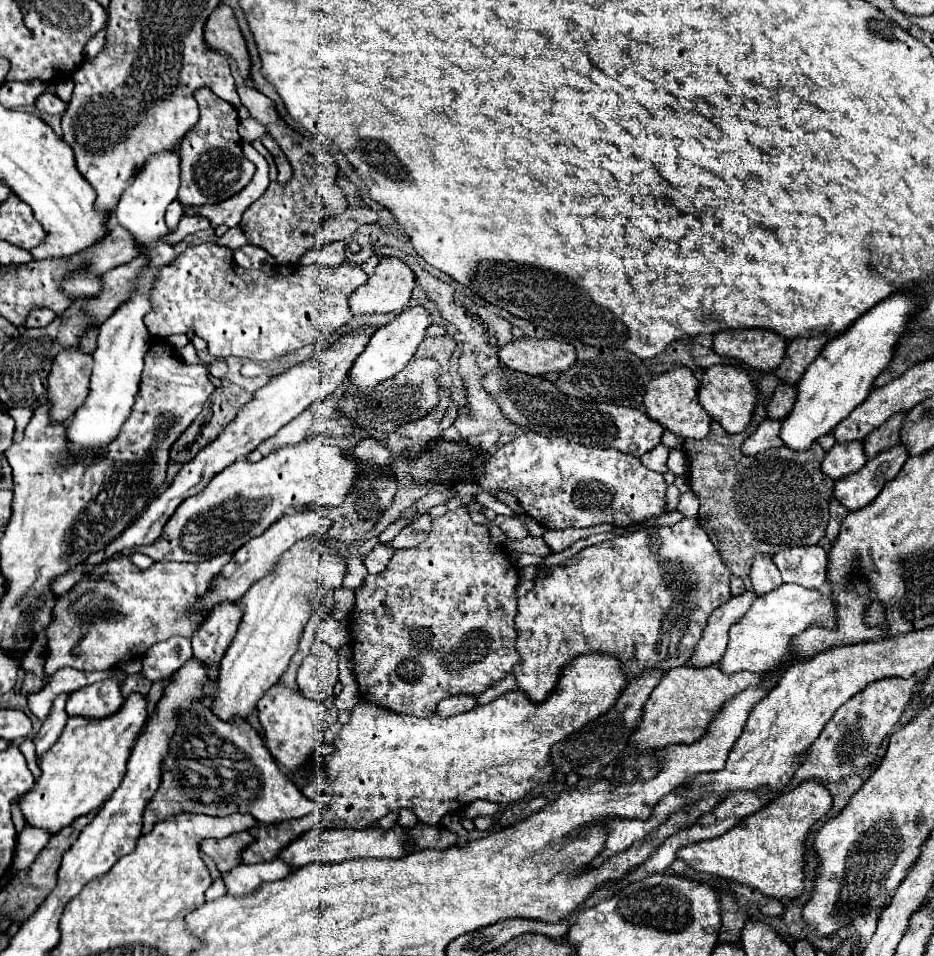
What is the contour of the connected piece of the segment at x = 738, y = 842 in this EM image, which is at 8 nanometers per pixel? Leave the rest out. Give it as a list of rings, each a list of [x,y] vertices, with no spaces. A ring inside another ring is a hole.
[[[804,780],[794,790],[788,790],[784,794],[780,794],[778,798],[774,798],[758,814],[752,814],[752,816],[744,818],[734,830],[730,830],[730,832],[726,832],[726,834],[722,834],[714,840],[704,840],[704,842],[684,846],[682,850],[678,850],[676,856],[698,872],[708,872],[708,874],[714,874],[714,876],[720,876],[720,878],[726,878],[726,880],[734,880],[738,884],[746,884],[746,886],[756,888],[762,894],[778,898],[778,900],[794,900],[804,890],[804,884],[802,884],[804,866],[806,866],[804,842],[808,838],[810,828],[822,816],[826,816],[830,808],[832,808],[832,796],[824,788],[824,784],[820,784],[818,780]]]

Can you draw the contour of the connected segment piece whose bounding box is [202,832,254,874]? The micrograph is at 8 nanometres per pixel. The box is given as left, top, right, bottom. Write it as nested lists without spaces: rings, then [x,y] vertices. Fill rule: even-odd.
[[[248,832],[232,834],[222,840],[204,840],[202,852],[214,860],[216,868],[222,874],[226,874],[228,870],[232,870],[240,864],[240,854],[244,852],[244,846],[248,846],[248,842],[252,842],[252,840],[254,838]]]

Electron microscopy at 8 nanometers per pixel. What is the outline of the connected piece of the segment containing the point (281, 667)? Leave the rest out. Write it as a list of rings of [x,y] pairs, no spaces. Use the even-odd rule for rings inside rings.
[[[306,538],[282,554],[280,562],[268,576],[254,582],[254,586],[242,598],[244,614],[236,638],[222,658],[220,678],[216,682],[218,696],[212,698],[212,712],[218,718],[246,718],[256,708],[256,702],[264,696],[264,692],[286,672],[290,658],[298,648],[300,634],[310,620],[310,612],[316,610],[312,602],[314,594],[320,596],[320,602],[328,602],[328,606],[332,606],[332,592],[342,586],[344,574],[344,554],[336,554],[332,548],[316,544],[314,538]]]

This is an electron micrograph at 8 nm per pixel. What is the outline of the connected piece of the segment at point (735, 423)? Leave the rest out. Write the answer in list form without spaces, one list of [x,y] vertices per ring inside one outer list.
[[[716,364],[706,368],[702,374],[698,388],[698,402],[700,406],[704,406],[704,410],[708,410],[712,420],[716,420],[728,434],[738,434],[750,424],[752,412],[756,408],[756,394],[758,390],[744,370],[732,364]]]

